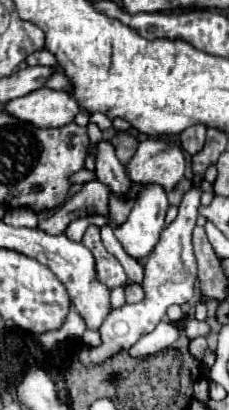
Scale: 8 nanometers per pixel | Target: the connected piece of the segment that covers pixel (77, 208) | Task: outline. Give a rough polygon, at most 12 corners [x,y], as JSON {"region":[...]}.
{"region":[[88,181],[38,229],[60,235],[84,215],[106,215],[108,187]]}

